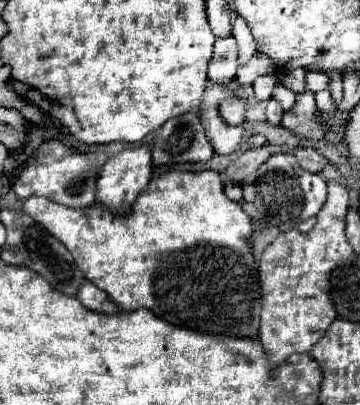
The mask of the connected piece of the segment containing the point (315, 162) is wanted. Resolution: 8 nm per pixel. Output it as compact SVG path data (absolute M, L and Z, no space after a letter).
M299 147L295 151L295 157L297 157L297 163L301 163L301 167L305 167L305 171L313 171L313 173L319 173L327 163L327 159L311 147Z

